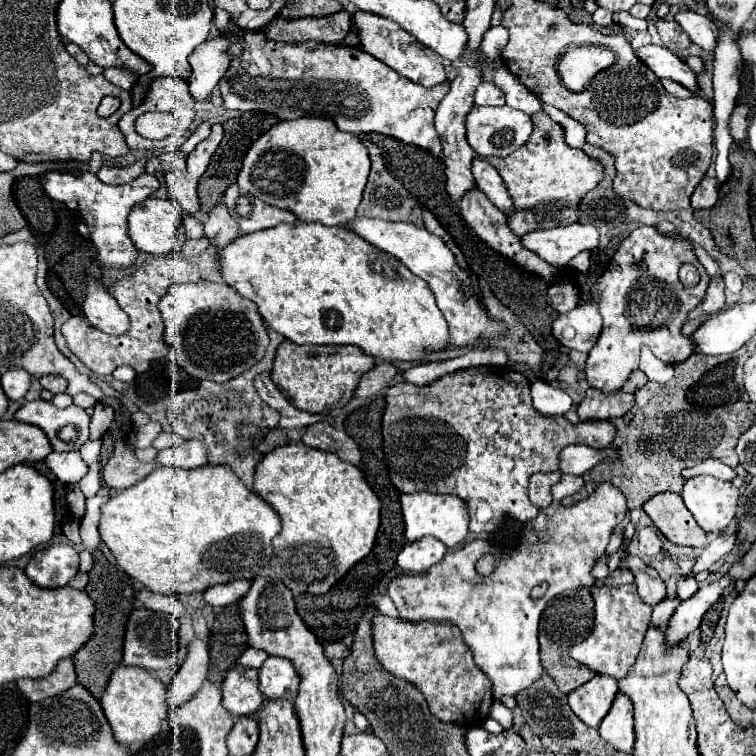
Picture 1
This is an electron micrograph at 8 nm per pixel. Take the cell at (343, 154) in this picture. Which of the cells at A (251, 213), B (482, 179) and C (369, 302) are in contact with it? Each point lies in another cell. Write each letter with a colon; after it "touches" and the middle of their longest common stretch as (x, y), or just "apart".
A: touches (265, 202)
B: apart
C: touches (320, 223)

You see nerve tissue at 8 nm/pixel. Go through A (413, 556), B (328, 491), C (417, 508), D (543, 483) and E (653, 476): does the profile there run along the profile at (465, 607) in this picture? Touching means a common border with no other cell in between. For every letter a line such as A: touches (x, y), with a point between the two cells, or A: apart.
A: touches (427, 570)
B: apart
C: touches (459, 546)
D: touches (551, 493)
E: touches (618, 490)

